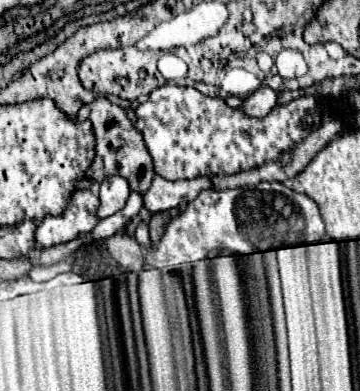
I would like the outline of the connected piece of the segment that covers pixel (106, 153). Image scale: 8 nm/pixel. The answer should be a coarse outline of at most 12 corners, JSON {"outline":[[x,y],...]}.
{"outline":[[107,97],[79,109],[97,137],[87,177],[123,175],[145,193],[155,177],[141,133]]}

